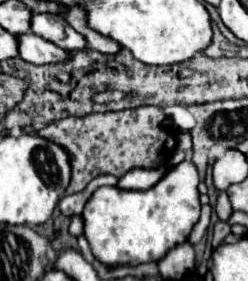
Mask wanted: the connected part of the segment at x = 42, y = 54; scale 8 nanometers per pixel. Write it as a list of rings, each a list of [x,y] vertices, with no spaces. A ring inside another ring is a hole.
[[[26,32],[16,36],[18,40],[18,56],[30,64],[50,64],[50,62],[64,62],[70,58],[70,54],[56,44]]]

